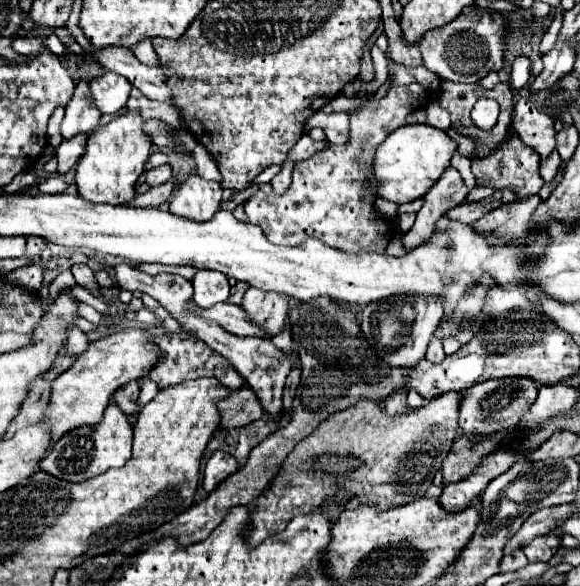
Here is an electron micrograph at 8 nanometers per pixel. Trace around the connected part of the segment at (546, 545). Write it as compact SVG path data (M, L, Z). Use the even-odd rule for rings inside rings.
M542 536L532 540L532 544L528 544L528 548L524 548L524 554L530 562L538 562L538 560L550 560L556 554L556 548L560 546L560 538L556 536Z

